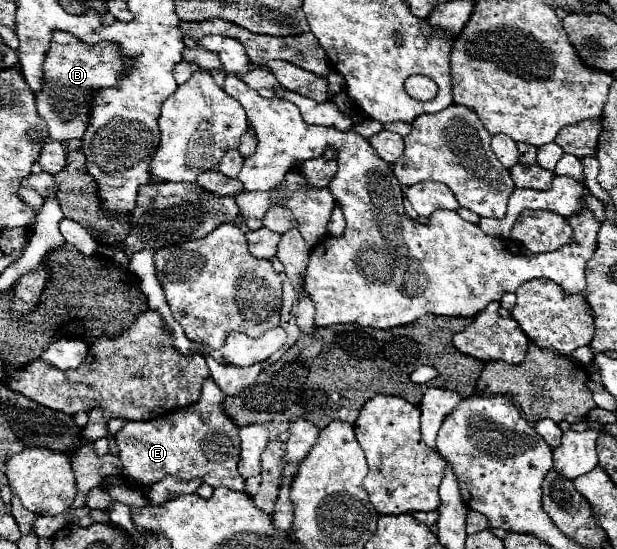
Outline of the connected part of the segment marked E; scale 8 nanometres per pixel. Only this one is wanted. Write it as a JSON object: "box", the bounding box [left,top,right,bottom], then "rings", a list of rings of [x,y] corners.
{"box":[115,376,245,490],"rings":[[[211,376],[203,382],[203,392],[197,404],[189,408],[175,410],[173,414],[161,416],[157,420],[147,420],[147,422],[127,422],[123,430],[115,436],[119,444],[119,458],[122,463],[122,476],[126,480],[141,485],[151,485],[160,481],[167,475],[177,475],[183,480],[193,480],[193,478],[203,478],[211,488],[225,486],[231,490],[245,490],[245,478],[237,472],[237,462],[239,462],[239,450],[241,450],[241,440],[239,440],[239,428],[223,414],[223,400],[225,394],[223,390],[211,380]]]}

